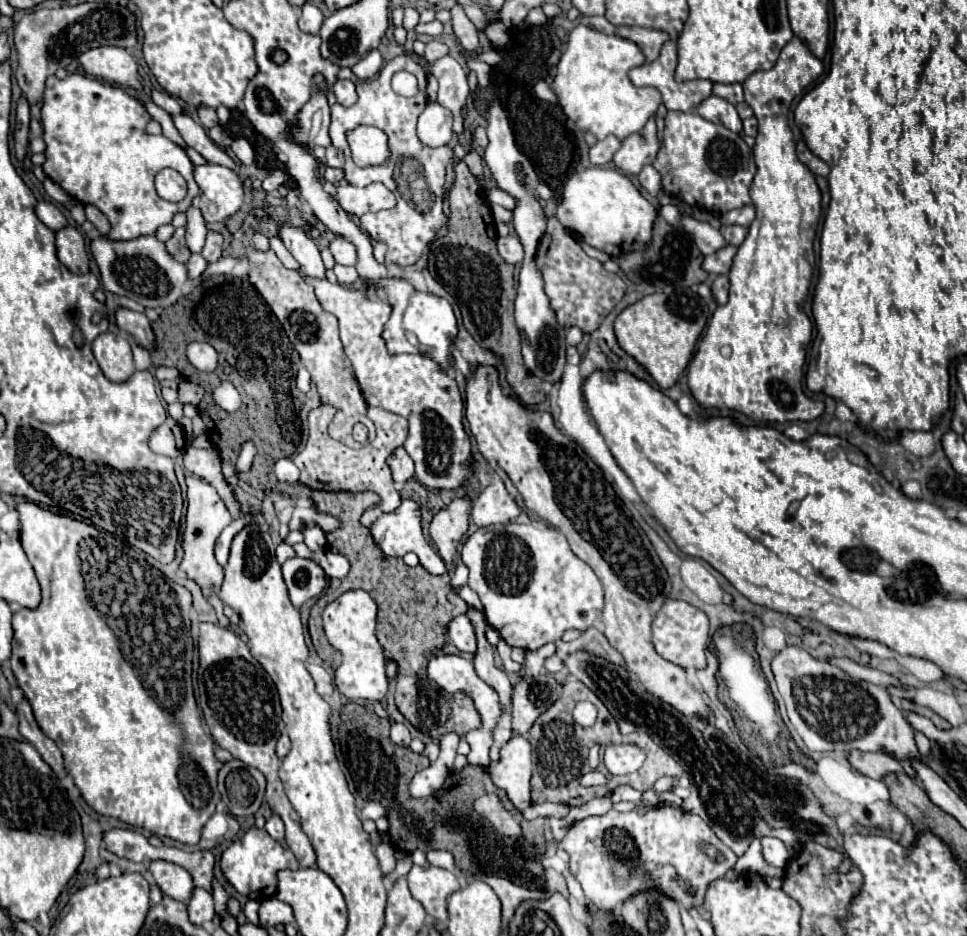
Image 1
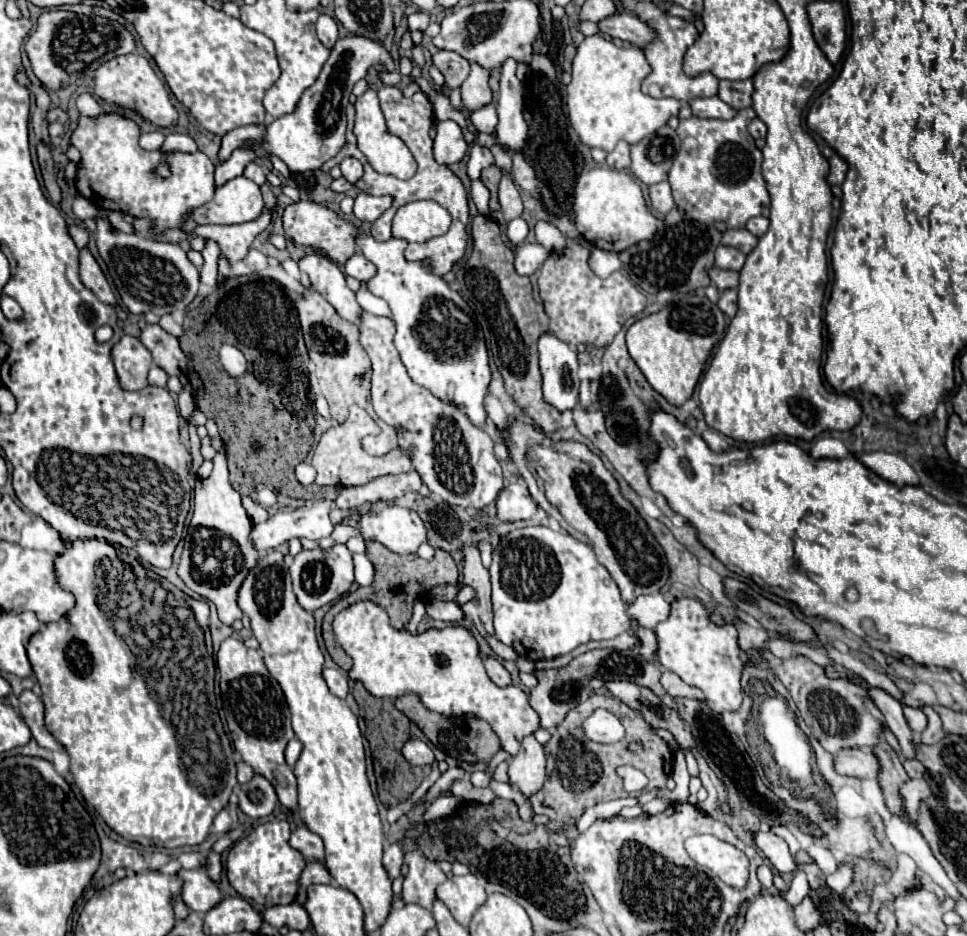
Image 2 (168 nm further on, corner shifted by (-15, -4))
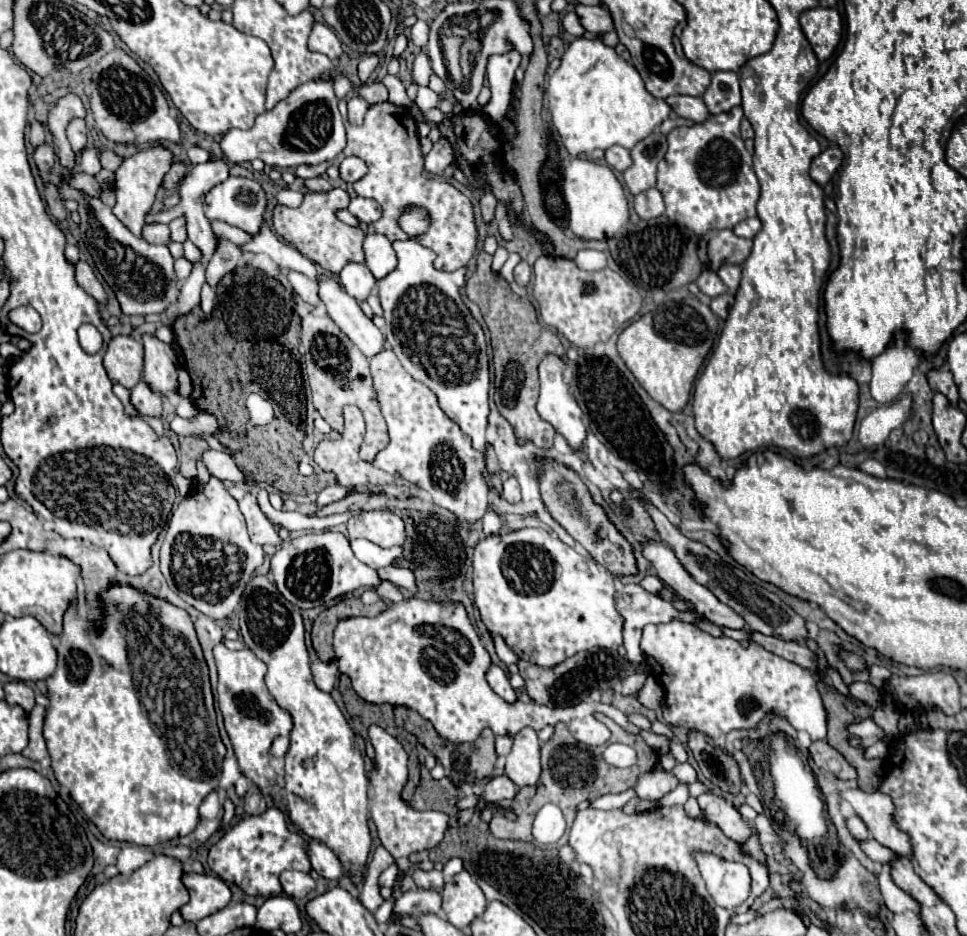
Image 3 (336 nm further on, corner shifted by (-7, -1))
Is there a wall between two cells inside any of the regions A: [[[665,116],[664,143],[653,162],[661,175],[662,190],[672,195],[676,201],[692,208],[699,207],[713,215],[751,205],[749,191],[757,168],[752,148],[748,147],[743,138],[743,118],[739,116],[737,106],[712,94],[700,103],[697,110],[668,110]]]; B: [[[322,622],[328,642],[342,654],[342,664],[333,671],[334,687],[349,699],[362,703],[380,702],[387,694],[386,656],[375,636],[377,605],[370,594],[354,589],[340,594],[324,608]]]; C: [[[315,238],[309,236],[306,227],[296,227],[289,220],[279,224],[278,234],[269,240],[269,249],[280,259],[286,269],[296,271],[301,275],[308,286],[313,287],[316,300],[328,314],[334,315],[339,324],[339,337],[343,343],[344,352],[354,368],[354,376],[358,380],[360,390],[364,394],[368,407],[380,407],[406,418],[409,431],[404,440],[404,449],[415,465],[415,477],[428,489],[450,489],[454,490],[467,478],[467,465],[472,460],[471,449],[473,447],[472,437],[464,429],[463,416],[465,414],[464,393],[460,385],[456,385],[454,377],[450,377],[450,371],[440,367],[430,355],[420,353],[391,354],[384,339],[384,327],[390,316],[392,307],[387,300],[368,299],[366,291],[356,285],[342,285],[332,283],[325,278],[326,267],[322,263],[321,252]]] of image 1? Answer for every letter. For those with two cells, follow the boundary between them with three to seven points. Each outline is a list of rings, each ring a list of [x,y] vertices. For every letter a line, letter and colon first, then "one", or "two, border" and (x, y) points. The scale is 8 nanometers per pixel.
A: two, border (696, 112), (708, 120), (723, 124), (731, 131), (742, 134)
B: one
C: two, border (277, 234), (304, 273), (324, 278)

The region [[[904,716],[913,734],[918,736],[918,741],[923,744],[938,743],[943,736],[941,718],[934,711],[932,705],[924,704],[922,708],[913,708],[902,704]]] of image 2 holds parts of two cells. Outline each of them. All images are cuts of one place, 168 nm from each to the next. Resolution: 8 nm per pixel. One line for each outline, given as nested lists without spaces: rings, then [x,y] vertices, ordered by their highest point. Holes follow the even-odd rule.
[[[902,704],[902,708],[904,710],[907,725],[909,725],[913,734],[919,736],[919,734],[927,728],[928,720],[926,715],[921,711],[921,708],[913,708],[905,704]]]
[[[924,704],[921,711],[923,711],[924,715],[926,715],[928,725],[927,728],[919,734],[918,741],[923,744],[938,743],[938,741],[943,739],[943,736],[946,735],[945,731],[943,731],[941,718],[937,712],[934,711],[934,707],[932,707],[932,705]]]

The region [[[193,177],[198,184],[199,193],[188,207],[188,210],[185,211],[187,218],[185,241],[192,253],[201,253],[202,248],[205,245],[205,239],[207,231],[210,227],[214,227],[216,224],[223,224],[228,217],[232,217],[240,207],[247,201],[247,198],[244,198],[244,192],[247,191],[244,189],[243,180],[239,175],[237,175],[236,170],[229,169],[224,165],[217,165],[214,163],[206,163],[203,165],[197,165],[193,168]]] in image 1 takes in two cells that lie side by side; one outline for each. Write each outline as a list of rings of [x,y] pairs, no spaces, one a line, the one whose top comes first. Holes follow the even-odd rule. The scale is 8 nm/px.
[[[206,163],[193,168],[193,177],[198,184],[199,193],[192,204],[202,212],[209,227],[223,224],[247,201],[244,198],[244,192],[247,195],[247,191],[236,170],[224,165]]]
[[[190,204],[185,213],[188,216],[185,233],[186,244],[190,252],[201,253],[205,245],[207,231],[210,227],[205,223],[202,212],[194,204]]]

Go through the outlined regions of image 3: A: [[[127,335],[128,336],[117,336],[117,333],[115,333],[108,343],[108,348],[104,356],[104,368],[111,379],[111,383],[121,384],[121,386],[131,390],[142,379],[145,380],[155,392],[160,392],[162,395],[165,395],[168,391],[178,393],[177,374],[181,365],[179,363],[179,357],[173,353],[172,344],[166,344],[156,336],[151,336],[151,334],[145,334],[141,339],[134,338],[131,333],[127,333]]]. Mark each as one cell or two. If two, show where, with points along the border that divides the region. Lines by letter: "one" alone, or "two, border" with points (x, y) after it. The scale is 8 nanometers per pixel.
A: two, border (140, 339), (143, 347), (142, 378)

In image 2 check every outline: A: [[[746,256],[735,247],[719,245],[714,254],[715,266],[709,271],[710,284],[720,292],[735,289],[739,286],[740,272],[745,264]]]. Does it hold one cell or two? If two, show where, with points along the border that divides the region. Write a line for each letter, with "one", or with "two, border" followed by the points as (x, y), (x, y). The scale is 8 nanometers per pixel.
A: two, border (715, 266), (720, 269), (735, 269), (739, 272)

